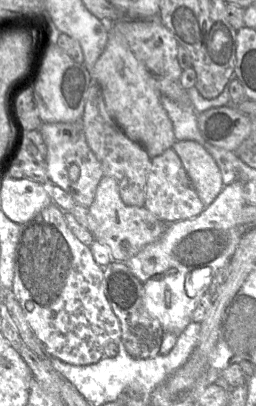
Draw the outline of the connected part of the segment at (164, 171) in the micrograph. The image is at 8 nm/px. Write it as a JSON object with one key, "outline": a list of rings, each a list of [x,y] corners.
{"outline":[[[173,148],[152,158],[146,183],[144,207],[165,223],[174,223],[194,218],[205,209],[187,175],[181,159]]]}

